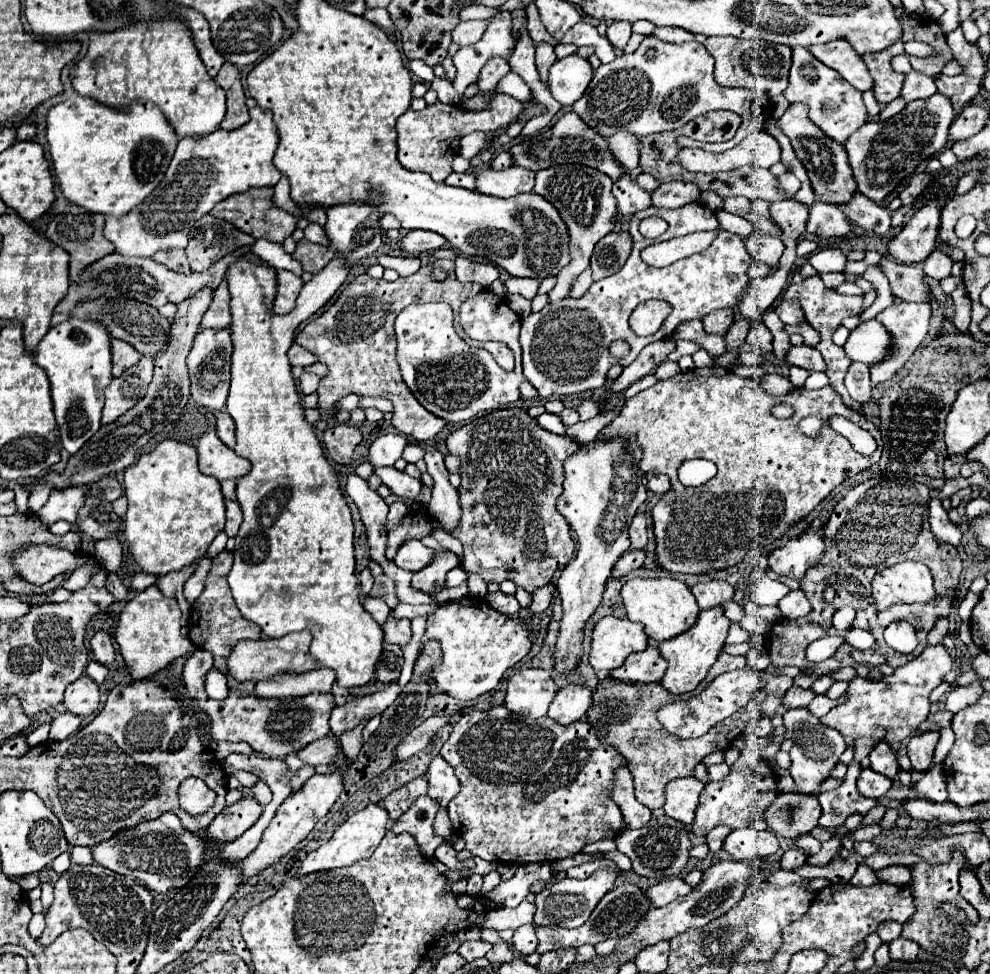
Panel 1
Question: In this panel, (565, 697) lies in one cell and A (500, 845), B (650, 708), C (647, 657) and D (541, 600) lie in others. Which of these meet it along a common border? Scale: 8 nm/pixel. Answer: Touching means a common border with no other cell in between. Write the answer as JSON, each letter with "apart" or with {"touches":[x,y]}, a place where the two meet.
{"A":{"touches":[561,722]},"B":{"touches":[590,707]},"C":"apart","D":"apart"}

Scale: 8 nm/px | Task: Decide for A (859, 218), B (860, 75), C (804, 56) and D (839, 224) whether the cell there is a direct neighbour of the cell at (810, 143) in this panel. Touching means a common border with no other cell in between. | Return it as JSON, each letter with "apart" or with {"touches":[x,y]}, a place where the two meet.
{"A":{"touches":[849,200]},"B":"apart","C":{"touches":[816,124]},"D":{"touches":[825,202]}}

